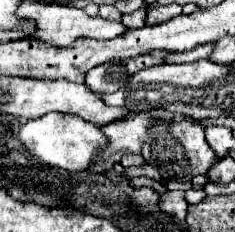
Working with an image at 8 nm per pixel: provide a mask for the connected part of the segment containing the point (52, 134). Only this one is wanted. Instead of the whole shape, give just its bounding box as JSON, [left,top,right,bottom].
[18,114,106,172]

